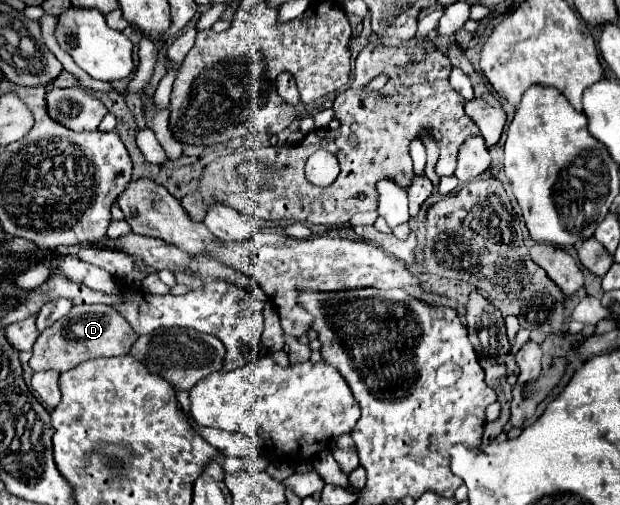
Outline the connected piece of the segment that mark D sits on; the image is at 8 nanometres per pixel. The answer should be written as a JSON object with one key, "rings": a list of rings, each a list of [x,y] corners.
{"rings":[[[76,305],[70,309],[66,317],[62,317],[50,329],[40,333],[40,337],[34,343],[32,359],[28,361],[28,365],[32,367],[32,371],[52,369],[52,371],[64,373],[88,359],[126,355],[136,339],[138,337],[134,335],[134,331],[130,331],[130,325],[112,307]]]}

